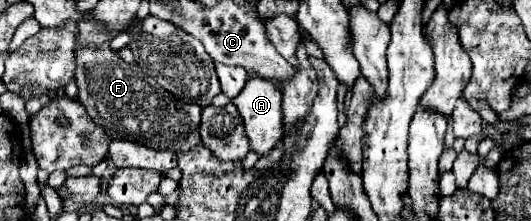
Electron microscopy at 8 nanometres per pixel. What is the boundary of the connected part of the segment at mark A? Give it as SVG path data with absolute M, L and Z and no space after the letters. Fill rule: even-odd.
M250 78L246 82L246 86L242 88L242 92L232 100L234 106L238 108L242 120L244 120L244 128L246 128L246 136L250 140L250 150L256 154L268 154L280 140L282 140L282 92L280 88L274 88L270 80L262 80L262 78Z

